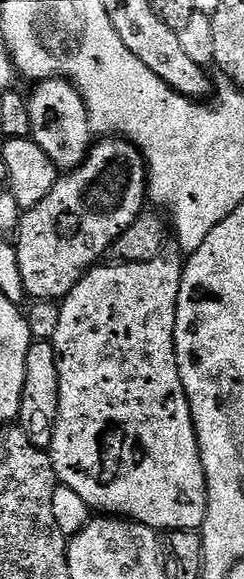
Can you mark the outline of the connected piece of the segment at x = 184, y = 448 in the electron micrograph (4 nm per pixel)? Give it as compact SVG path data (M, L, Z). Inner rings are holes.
M170 257L152 259L148 263L99 264L91 268L61 302L58 326L52 337L57 358L58 411L54 421L53 437L50 439L48 454L54 469L55 478L76 495L87 506L98 513L123 517L146 525L155 531L198 531L206 517L206 476L202 471L202 457L198 454L198 439L194 436L194 423L191 419L190 405L182 389L178 375L178 359L174 351L174 328L176 327L176 307L178 291L182 282L184 265L174 265Z

